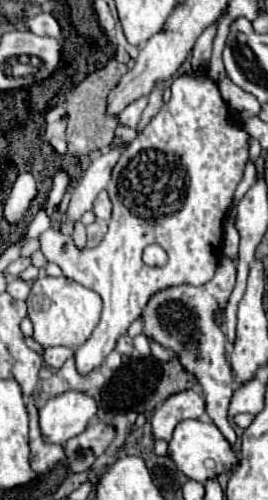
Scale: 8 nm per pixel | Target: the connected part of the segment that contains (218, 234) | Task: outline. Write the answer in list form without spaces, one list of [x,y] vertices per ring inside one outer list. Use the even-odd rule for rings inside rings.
[[[177,76],[171,84],[171,100],[123,150],[111,172],[107,192],[113,202],[113,216],[101,244],[93,250],[77,252],[73,242],[71,246],[67,246],[67,238],[63,238],[59,230],[50,228],[39,236],[39,250],[45,252],[45,258],[59,264],[67,278],[73,278],[75,282],[95,290],[103,300],[103,314],[99,324],[95,326],[91,338],[75,352],[75,366],[79,374],[85,376],[105,362],[109,352],[115,350],[117,340],[127,332],[133,320],[141,316],[143,306],[147,304],[147,298],[151,298],[151,294],[179,284],[201,286],[213,278],[221,256],[223,222],[229,214],[235,188],[243,178],[245,162],[249,158],[249,134],[243,132],[239,124],[233,124],[227,118],[227,112],[229,108],[213,80],[209,80],[207,76]],[[149,244],[159,244],[167,252],[169,260],[163,268],[151,268],[143,264],[141,252]]]

